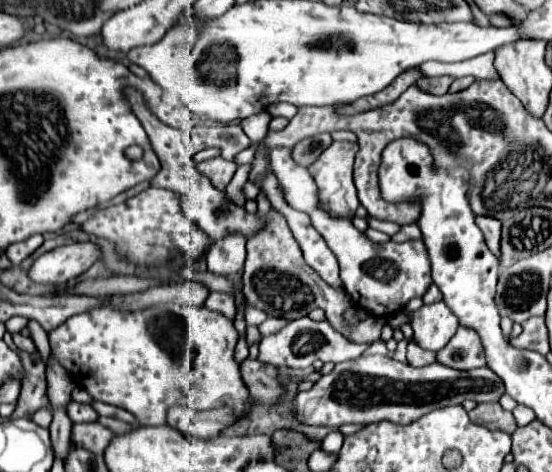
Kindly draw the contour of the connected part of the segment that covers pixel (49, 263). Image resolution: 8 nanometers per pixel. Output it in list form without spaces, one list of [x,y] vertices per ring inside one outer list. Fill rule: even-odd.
[[[73,243],[55,247],[33,261],[29,279],[41,285],[65,285],[85,273],[99,259],[99,249],[93,243]]]

